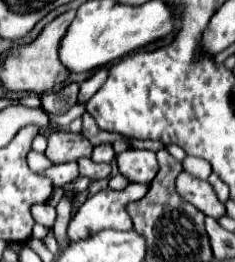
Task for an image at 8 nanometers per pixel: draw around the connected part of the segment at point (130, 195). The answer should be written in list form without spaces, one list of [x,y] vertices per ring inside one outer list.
[[[130,183],[122,191],[106,187],[96,195],[88,197],[84,205],[78,209],[78,213],[70,219],[68,225],[70,241],[72,243],[84,241],[104,229],[116,229],[116,231],[132,229],[132,221],[126,215],[126,205],[130,201],[138,201],[140,197],[144,197],[146,191],[148,191],[146,185]]]

